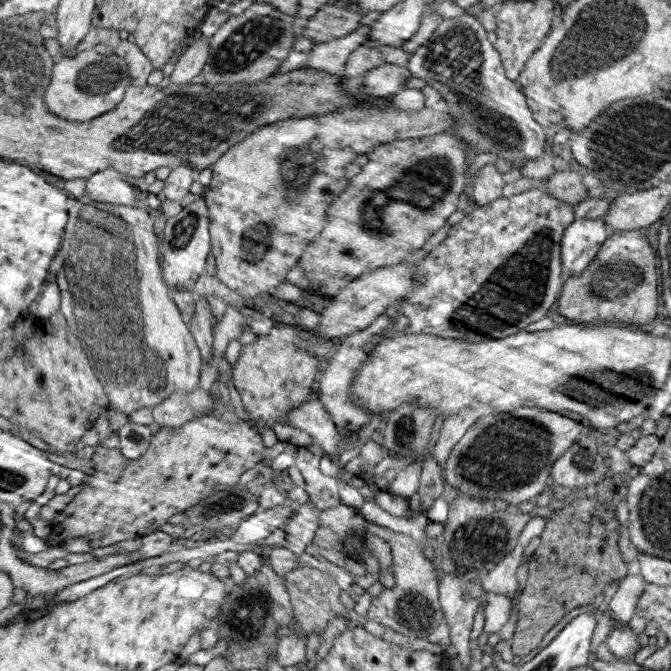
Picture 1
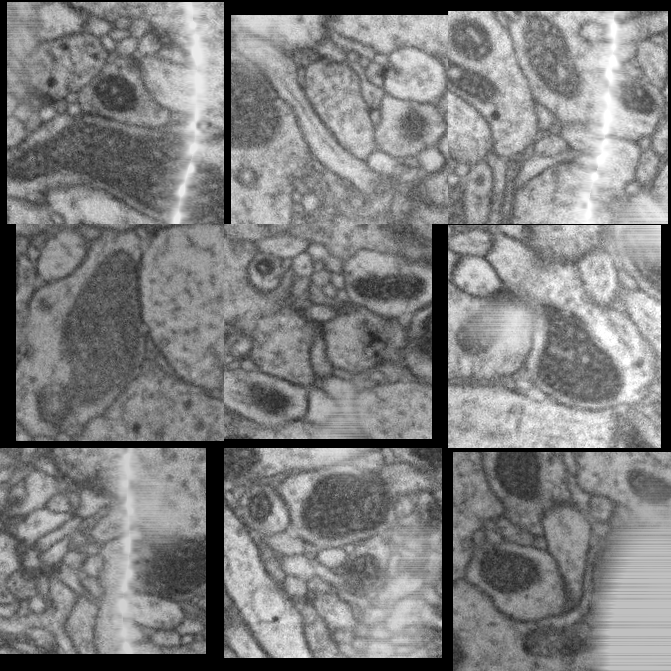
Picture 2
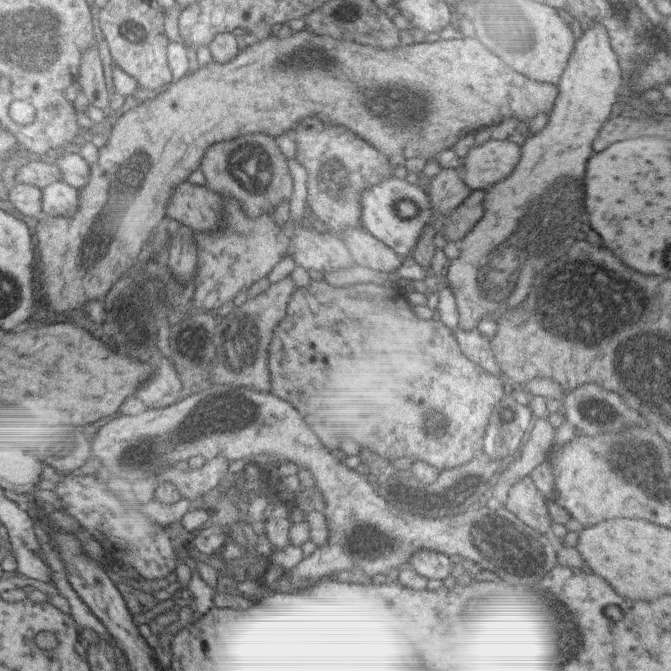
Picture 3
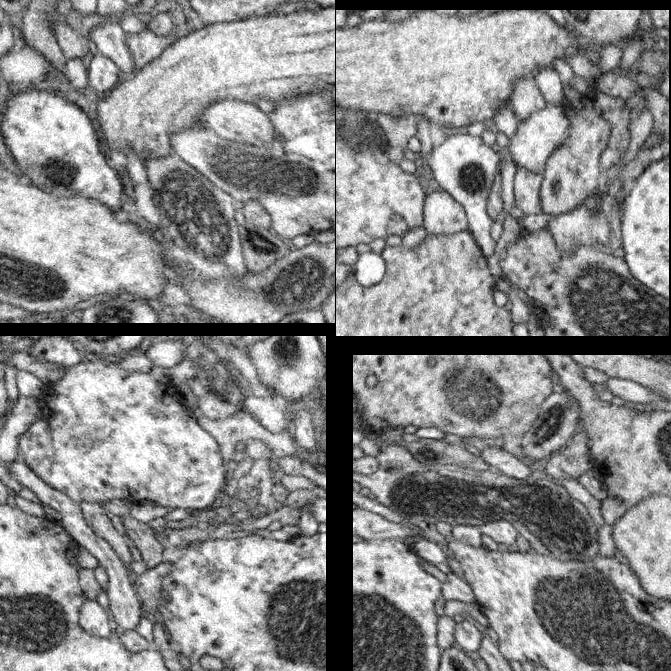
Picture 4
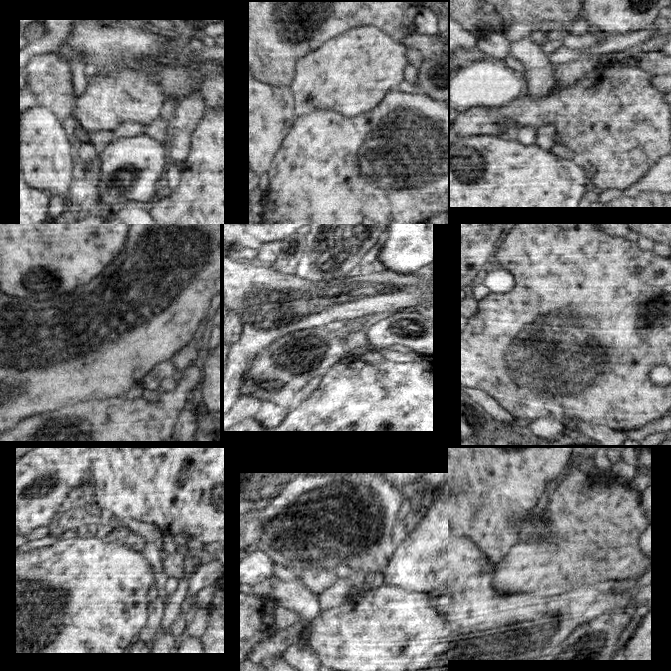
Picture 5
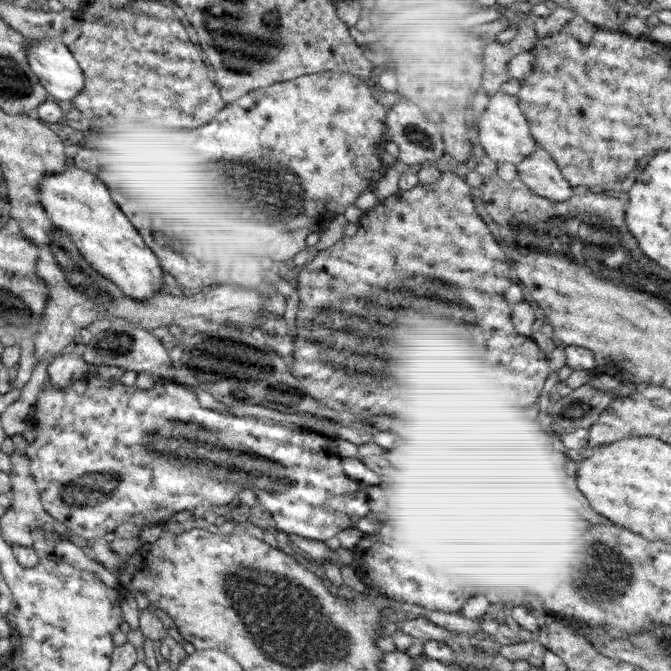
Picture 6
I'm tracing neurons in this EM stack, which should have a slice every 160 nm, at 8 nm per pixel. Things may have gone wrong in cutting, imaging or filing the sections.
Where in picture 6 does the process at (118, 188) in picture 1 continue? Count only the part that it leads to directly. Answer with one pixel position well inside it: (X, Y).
(504, 132)

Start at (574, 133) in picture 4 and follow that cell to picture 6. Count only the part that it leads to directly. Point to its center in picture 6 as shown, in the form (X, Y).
(598, 109)

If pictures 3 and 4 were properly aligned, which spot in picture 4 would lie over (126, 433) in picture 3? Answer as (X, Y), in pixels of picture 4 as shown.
(179, 345)

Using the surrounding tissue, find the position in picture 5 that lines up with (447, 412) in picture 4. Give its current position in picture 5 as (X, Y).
(549, 393)

